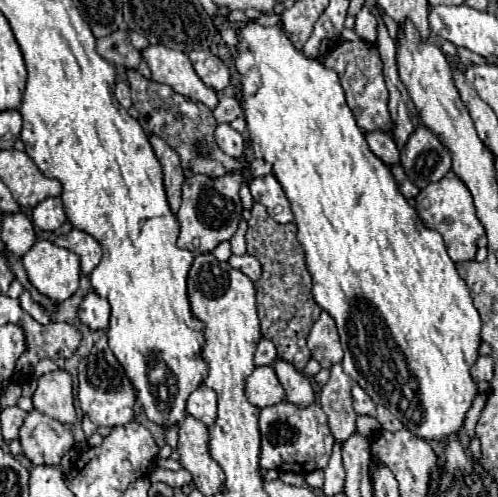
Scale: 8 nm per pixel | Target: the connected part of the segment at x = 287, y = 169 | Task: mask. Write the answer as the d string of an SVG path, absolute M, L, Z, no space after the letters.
M248 22L246 26L242 26L238 30L238 44L236 44L236 56L234 56L234 66L240 74L240 104L246 116L246 124L248 124L248 138L254 150L256 158L266 160L272 166L272 172L276 176L276 180L280 182L280 186L284 188L290 204L292 204L292 212L294 212L294 222L298 226L298 242L304 248L304 258L306 258L306 268L312 276L312 294L316 304L328 312L338 328L340 334L340 342L344 348L344 360L342 360L342 368L344 372L358 382L364 392L376 402L386 406L394 416L398 416L398 420L404 424L404 428L408 428L414 436L424 438L424 440L444 440L452 434L458 432L458 428L464 422L466 410L472 404L472 398L478 394L476 390L476 382L470 378L470 366L476 362L478 358L478 344L480 344L480 316L478 310L472 304L470 292L464 284L464 280L458 276L454 262L450 260L450 256L446 254L446 246L442 242L442 236L428 228L424 224L424 220L420 220L418 212L406 202L404 196L400 196L398 188L396 188L396 180L392 176L392 170L388 164L384 164L366 144L364 132L362 128L356 124L356 118L352 114L352 110L346 104L344 98L344 90L340 86L338 74L334 70L328 70L318 58L310 58L306 56L300 48L296 48L296 44L292 44L290 36L284 32L284 24L272 24L272 26L262 26L258 22Z

